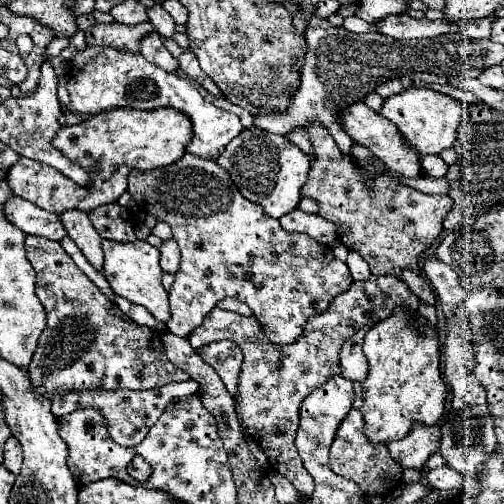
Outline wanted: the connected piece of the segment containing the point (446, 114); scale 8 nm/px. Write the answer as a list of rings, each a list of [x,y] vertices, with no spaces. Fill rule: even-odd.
[[[413,86],[397,96],[387,98],[383,102],[379,114],[397,126],[397,130],[401,132],[401,136],[413,150],[417,150],[419,154],[439,154],[445,148],[453,146],[461,118],[465,118],[465,108],[459,100],[455,100],[451,96],[433,92],[429,88]]]

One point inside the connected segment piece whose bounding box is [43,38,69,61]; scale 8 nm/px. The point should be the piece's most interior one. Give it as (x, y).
(57, 45)

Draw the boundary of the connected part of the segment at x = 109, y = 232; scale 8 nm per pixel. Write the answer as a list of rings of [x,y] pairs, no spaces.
[[[113,202],[89,212],[89,220],[101,238],[117,240],[117,242],[137,240],[131,222],[127,222],[121,214],[123,214],[123,208],[117,202]]]

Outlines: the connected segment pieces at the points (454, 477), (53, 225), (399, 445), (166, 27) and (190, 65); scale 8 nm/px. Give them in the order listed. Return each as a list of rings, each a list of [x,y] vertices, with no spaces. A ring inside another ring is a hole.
[[[439,466],[427,472],[427,480],[431,484],[431,488],[439,488],[439,490],[453,490],[453,488],[461,488],[463,478],[459,472],[455,472],[453,468],[447,466]]]
[[[19,196],[7,198],[7,202],[3,204],[3,212],[5,218],[25,234],[43,236],[49,240],[61,240],[65,236],[65,228],[61,228],[61,220],[57,214],[43,212],[33,202]]]
[[[415,424],[411,428],[411,432],[397,442],[389,442],[389,454],[391,458],[405,470],[413,468],[413,470],[421,470],[423,464],[427,462],[427,458],[437,450],[439,446],[439,426],[433,428],[425,428],[423,424]]]
[[[155,4],[153,8],[147,10],[147,16],[149,16],[149,22],[157,28],[157,32],[163,36],[163,38],[171,38],[173,32],[175,32],[175,22],[173,18],[163,10],[161,4]]]
[[[185,50],[185,52],[179,56],[179,68],[181,68],[191,80],[195,80],[197,84],[201,84],[207,92],[211,92],[213,96],[221,96],[221,90],[213,84],[213,80],[209,80],[209,78],[205,76],[205,72],[201,72],[199,62],[197,62],[197,58],[193,56],[193,52]]]

